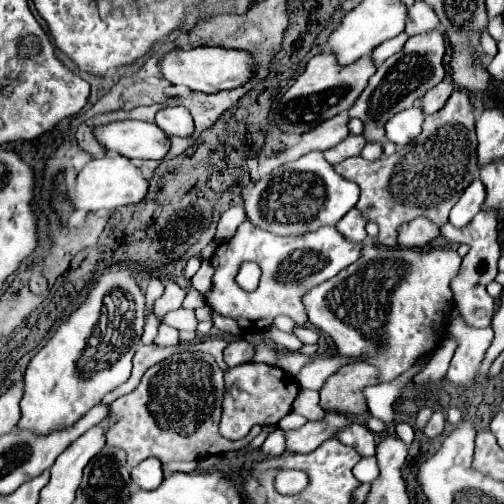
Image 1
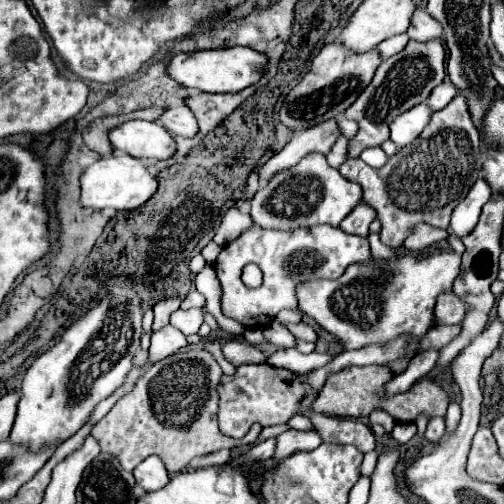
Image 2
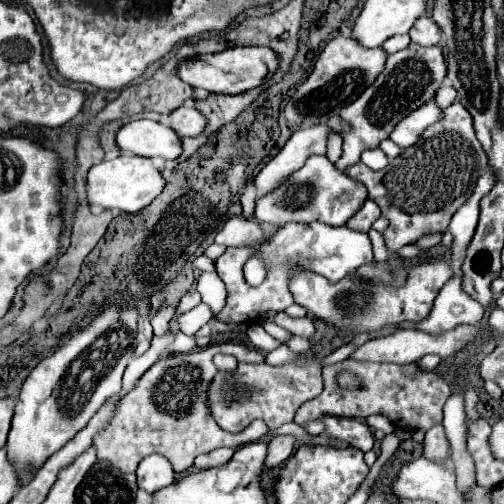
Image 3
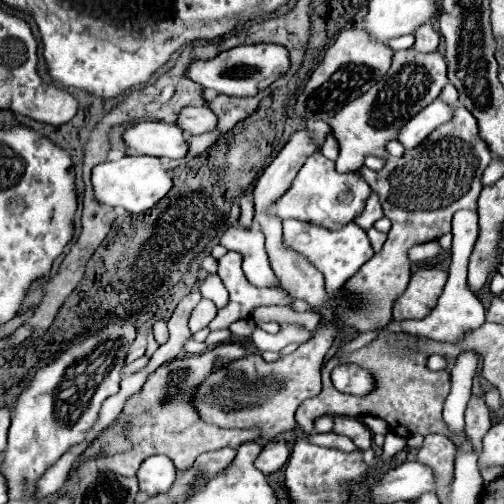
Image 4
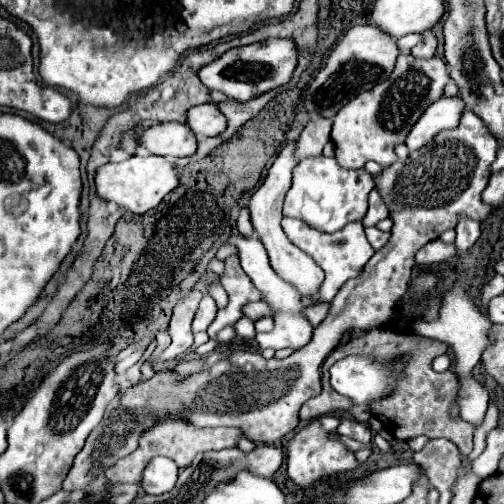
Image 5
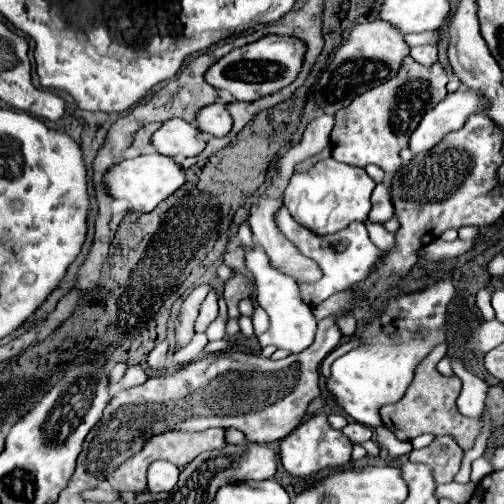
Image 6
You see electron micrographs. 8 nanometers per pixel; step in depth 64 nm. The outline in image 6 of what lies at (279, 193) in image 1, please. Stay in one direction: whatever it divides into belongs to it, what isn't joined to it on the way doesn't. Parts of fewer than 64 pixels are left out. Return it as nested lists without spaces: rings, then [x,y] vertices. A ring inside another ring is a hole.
[[[334,158],[318,162],[304,174],[294,174],[284,192],[284,204],[288,206],[292,218],[304,228],[318,236],[336,234],[350,222],[364,222],[372,208],[370,194],[374,190],[374,180],[364,168],[350,164],[340,164]]]

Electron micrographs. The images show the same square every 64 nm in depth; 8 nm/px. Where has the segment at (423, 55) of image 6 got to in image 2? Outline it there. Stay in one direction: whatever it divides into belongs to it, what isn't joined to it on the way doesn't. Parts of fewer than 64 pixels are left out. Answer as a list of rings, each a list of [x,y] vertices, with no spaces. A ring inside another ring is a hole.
[[[420,6],[414,12],[412,24],[408,28],[408,36],[410,40],[420,40],[420,42],[428,42],[434,38],[442,38],[442,24],[438,20],[434,20],[424,6]]]

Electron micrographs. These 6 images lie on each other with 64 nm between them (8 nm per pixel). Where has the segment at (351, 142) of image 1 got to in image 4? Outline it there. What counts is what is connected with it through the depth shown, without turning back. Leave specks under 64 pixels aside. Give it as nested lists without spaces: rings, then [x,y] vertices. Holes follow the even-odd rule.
[[[332,134],[326,138],[326,142],[322,146],[322,154],[326,158],[330,158],[330,160],[336,160],[336,156],[338,156],[338,142],[336,142],[336,138]]]

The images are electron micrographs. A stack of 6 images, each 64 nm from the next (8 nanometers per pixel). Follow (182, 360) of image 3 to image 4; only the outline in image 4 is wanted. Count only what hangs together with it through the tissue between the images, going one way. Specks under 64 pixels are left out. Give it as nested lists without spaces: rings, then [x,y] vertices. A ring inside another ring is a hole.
[[[208,350],[204,354],[186,354],[184,358],[176,358],[172,362],[162,364],[144,384],[144,388],[130,396],[126,406],[124,406],[124,416],[122,420],[128,424],[126,426],[126,436],[132,440],[134,448],[124,454],[116,456],[98,456],[96,464],[100,470],[114,472],[118,476],[136,476],[140,464],[154,454],[164,454],[172,458],[178,470],[188,470],[196,456],[210,452],[210,450],[220,450],[220,448],[238,448],[242,442],[256,440],[258,432],[254,430],[224,430],[212,424],[204,424],[196,410],[190,404],[194,388],[212,372],[214,364],[214,352]]]

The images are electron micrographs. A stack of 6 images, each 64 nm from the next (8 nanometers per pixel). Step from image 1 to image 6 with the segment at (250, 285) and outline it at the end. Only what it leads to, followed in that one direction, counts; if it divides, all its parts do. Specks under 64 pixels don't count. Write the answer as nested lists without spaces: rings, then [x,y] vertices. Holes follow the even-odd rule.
[[[258,246],[254,250],[246,250],[246,266],[254,272],[256,276],[256,292],[258,292],[258,304],[268,312],[270,318],[270,328],[266,334],[258,336],[260,346],[268,346],[274,344],[278,348],[288,350],[290,354],[298,354],[302,350],[306,350],[312,342],[314,342],[314,334],[316,334],[316,318],[310,310],[308,304],[304,304],[300,300],[300,290],[296,280],[292,280],[286,274],[280,274],[278,270],[274,270],[270,266],[270,260],[266,256],[266,252]]]

